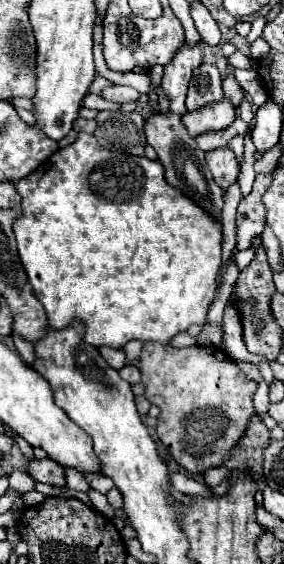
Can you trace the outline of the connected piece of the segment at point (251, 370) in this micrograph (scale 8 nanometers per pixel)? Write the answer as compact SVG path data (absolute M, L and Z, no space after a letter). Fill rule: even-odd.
M235 360L235 362L237 362L237 366L247 374L247 378L255 380L257 384L263 384L261 374L259 374L259 370L257 370L257 366L255 366L255 364L251 364L251 362L241 362L241 360Z

